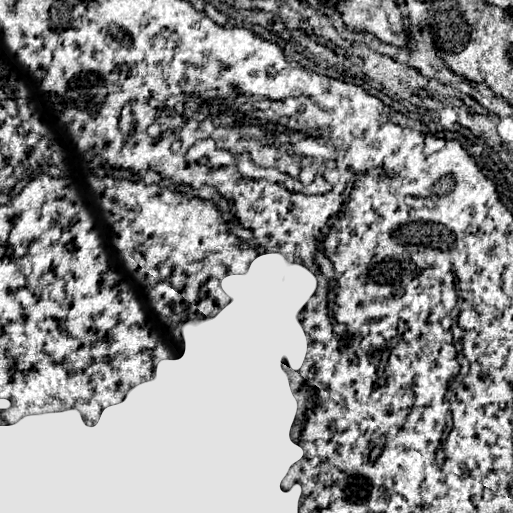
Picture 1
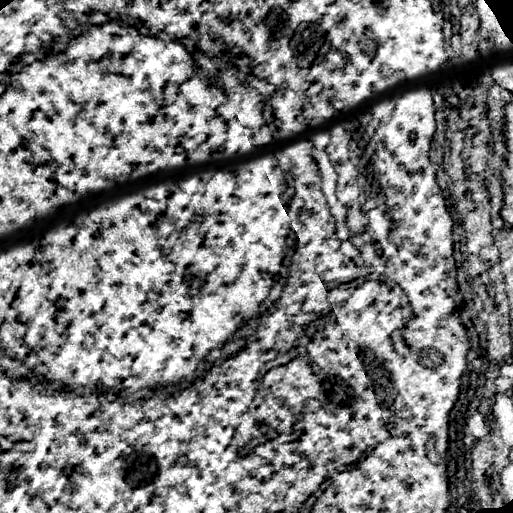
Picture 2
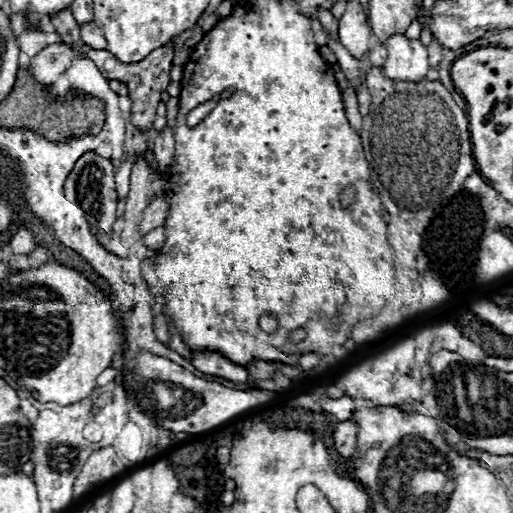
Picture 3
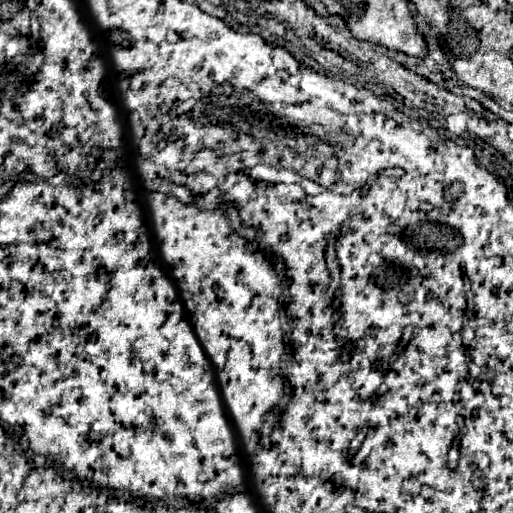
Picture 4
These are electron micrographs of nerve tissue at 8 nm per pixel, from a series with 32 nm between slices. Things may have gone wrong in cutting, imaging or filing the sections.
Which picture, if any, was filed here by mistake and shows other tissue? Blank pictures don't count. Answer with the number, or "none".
3

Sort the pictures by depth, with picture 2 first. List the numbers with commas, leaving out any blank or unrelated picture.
2, 1, 4

